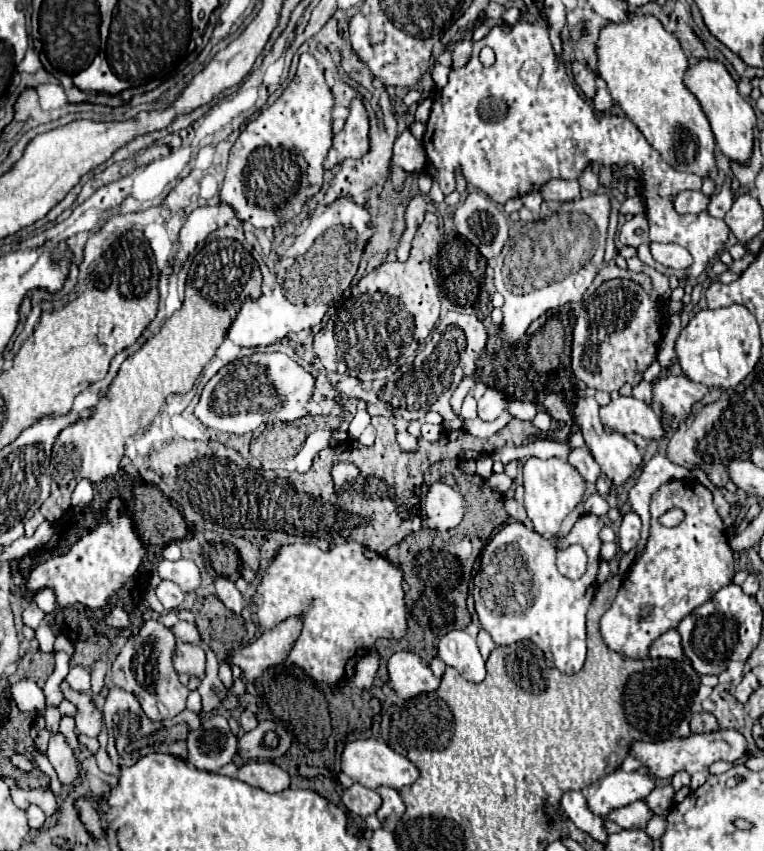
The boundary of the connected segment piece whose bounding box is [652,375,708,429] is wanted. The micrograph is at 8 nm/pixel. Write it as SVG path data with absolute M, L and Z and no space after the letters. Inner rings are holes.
M662 375L652 385L652 391L654 391L654 399L658 407L674 419L674 429L676 429L678 423L686 419L692 405L708 393L708 387L694 383L686 377Z

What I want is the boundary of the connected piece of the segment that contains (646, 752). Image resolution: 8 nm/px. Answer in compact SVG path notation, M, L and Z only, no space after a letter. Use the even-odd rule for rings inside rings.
M716 731L716 733L702 733L702 735L688 735L686 739L678 739L678 735L674 739L668 741L660 741L660 743L634 743L634 747L630 749L630 755L638 757L650 771L654 777L672 777L676 771L686 769L692 775L692 787L700 787L706 777L708 777L708 767L716 761L728 761L728 763L736 763L740 757L746 755L746 741L742 737L742 733L738 731Z

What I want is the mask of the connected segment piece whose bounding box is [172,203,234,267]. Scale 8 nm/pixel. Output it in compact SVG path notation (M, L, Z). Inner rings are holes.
M220 203L216 207L200 207L196 209L184 223L180 235L178 235L178 249L172 259L172 267L182 267L188 259L188 255L208 239L210 233L224 227L234 217L232 207L226 203Z

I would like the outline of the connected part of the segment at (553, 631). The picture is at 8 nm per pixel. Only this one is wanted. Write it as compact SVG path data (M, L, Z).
M582 515L576 525L572 527L570 535L564 537L560 543L578 543L584 547L588 555L588 569L586 573L572 581L556 573L554 565L554 547L550 545L548 539L538 535L536 531L528 529L526 525L518 521L506 523L494 539L486 545L482 559L480 559L480 571L474 577L474 603L476 603L476 613L482 623L482 627L492 635L496 645L512 645L518 641L532 641L536 647L544 651L544 657L554 663L562 673L574 675L584 667L586 661L586 609L596 593L596 573L600 565L600 537L598 533L602 531L604 523L596 515Z

